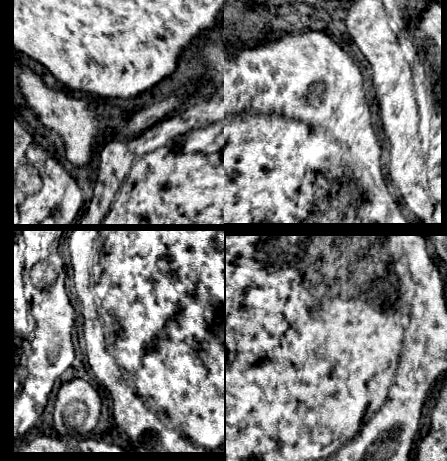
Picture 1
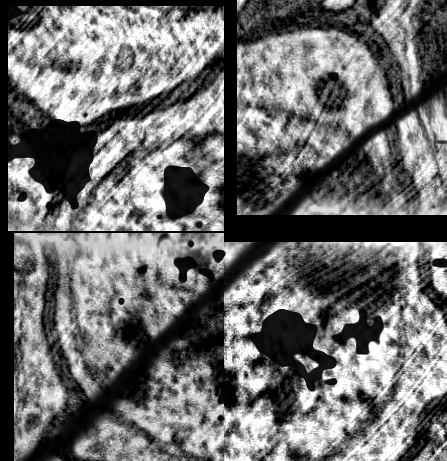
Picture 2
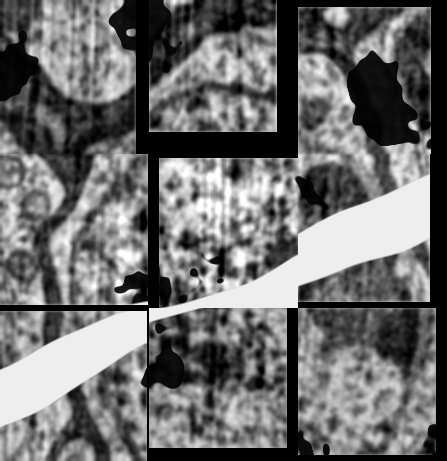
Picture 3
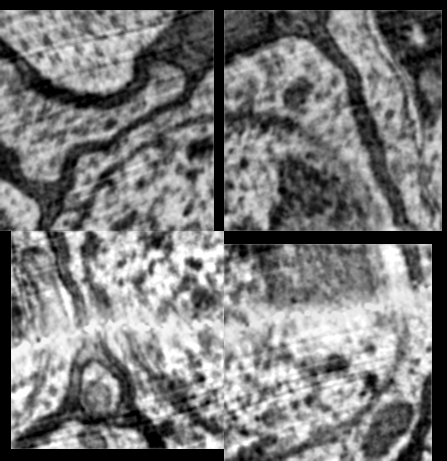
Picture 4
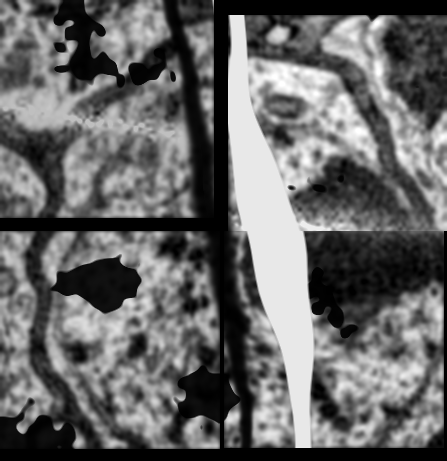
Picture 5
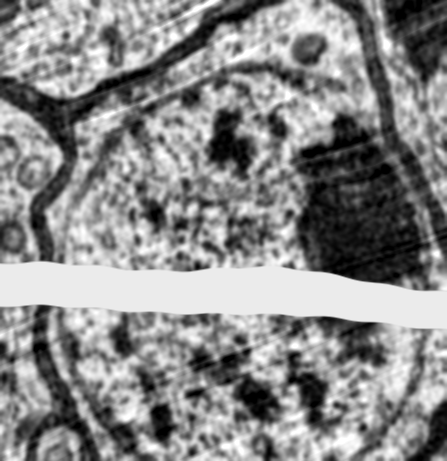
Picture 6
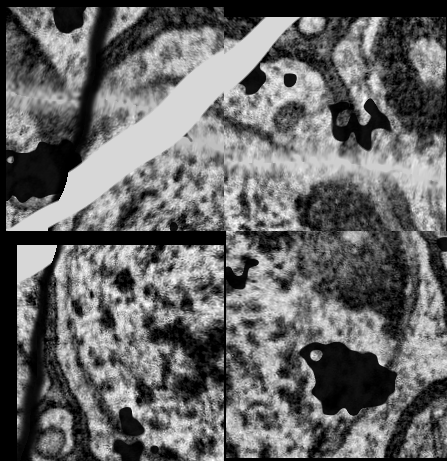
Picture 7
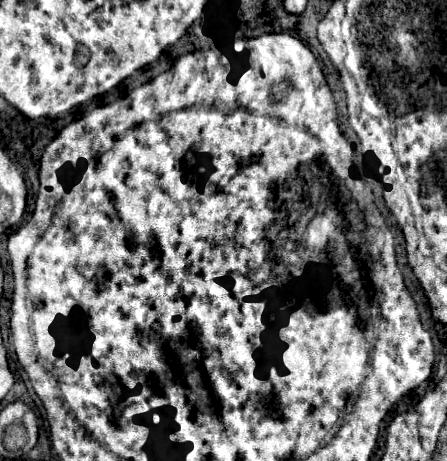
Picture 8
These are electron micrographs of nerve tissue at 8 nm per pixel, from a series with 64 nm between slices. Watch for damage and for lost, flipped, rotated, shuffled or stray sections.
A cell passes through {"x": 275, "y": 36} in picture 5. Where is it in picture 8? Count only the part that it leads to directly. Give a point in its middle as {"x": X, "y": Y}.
{"x": 295, "y": 2}

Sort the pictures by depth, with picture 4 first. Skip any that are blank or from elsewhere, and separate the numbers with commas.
4, 1, 3, 7, 8, 2, 6, 5

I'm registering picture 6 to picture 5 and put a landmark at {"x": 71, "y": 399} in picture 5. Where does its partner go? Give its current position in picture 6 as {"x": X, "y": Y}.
{"x": 67, "y": 405}

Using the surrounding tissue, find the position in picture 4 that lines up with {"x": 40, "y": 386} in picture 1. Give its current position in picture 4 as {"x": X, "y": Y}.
{"x": 61, "y": 368}

